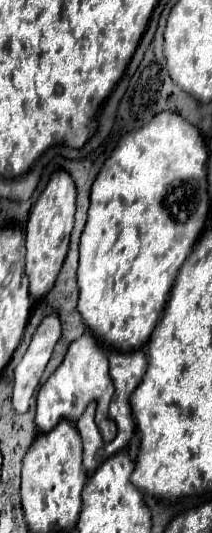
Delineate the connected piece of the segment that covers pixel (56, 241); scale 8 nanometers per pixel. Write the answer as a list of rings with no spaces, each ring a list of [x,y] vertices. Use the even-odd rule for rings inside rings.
[[[55,171],[45,189],[41,191],[37,203],[33,205],[25,229],[25,275],[29,277],[29,293],[35,299],[47,295],[55,277],[65,261],[69,249],[69,235],[73,229],[73,215],[75,215],[75,183],[67,171]]]

